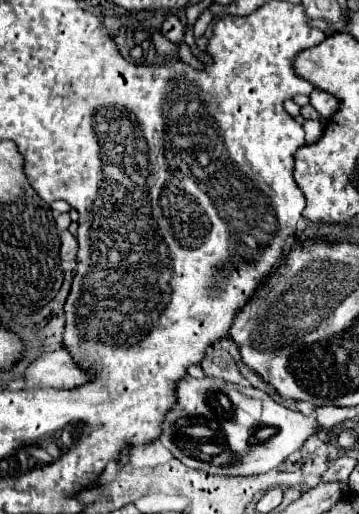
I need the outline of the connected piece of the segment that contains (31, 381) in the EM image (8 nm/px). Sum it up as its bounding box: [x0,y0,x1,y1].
[24,348,92,388]

